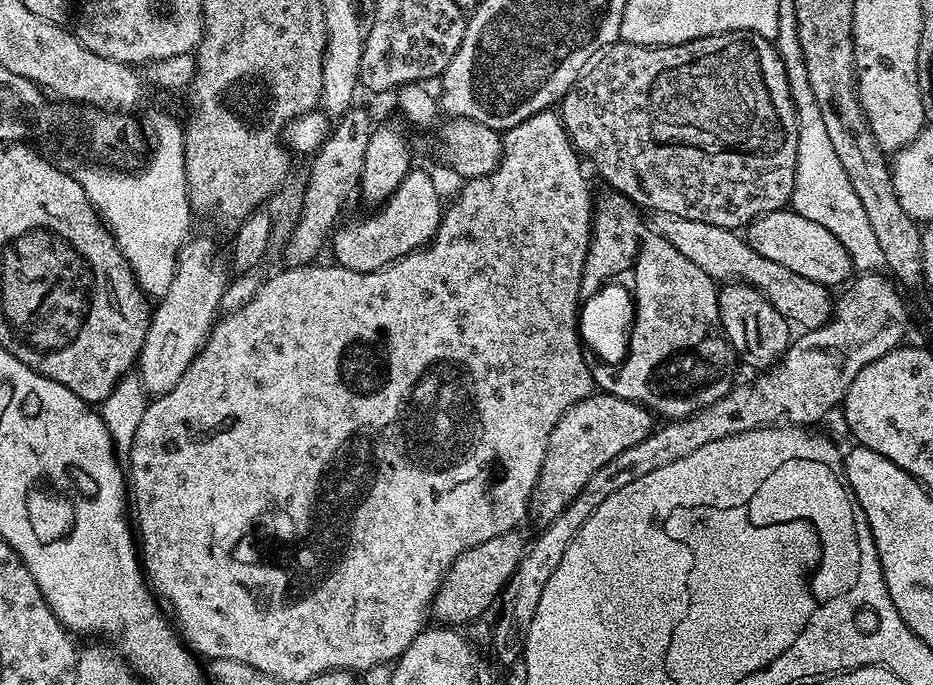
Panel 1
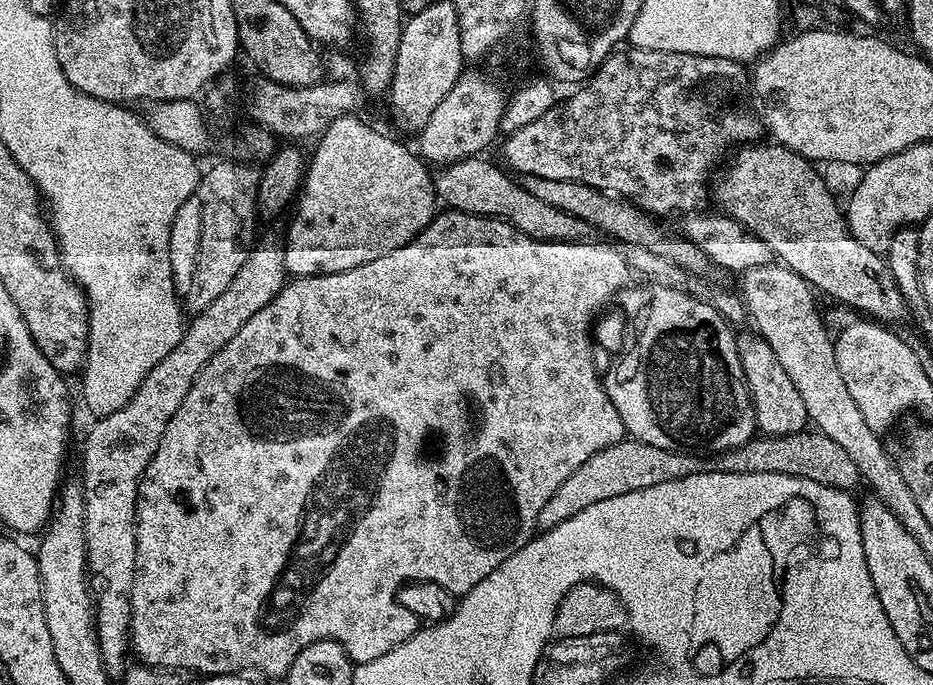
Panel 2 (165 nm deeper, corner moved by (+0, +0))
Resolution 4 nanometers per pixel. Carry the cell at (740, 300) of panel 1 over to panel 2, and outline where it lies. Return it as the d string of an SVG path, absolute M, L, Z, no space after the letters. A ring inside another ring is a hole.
M755 330L740 332L736 338L738 358L742 362L744 377L748 383L748 393L752 395L752 406L756 410L756 427L765 436L789 436L795 432L803 432L810 421L806 414L806 402L802 402L802 394L794 390L794 382L790 382L790 374L782 368L782 362L774 354L764 337Z

